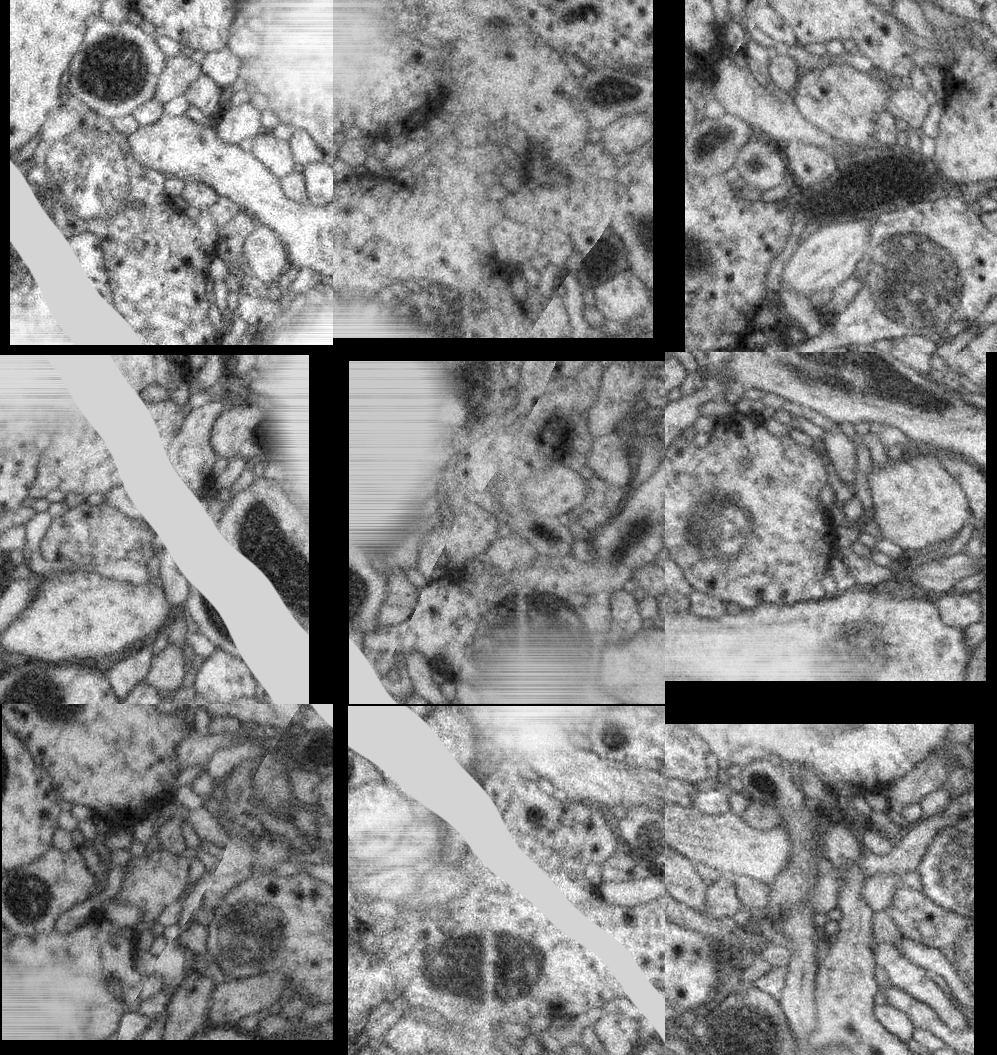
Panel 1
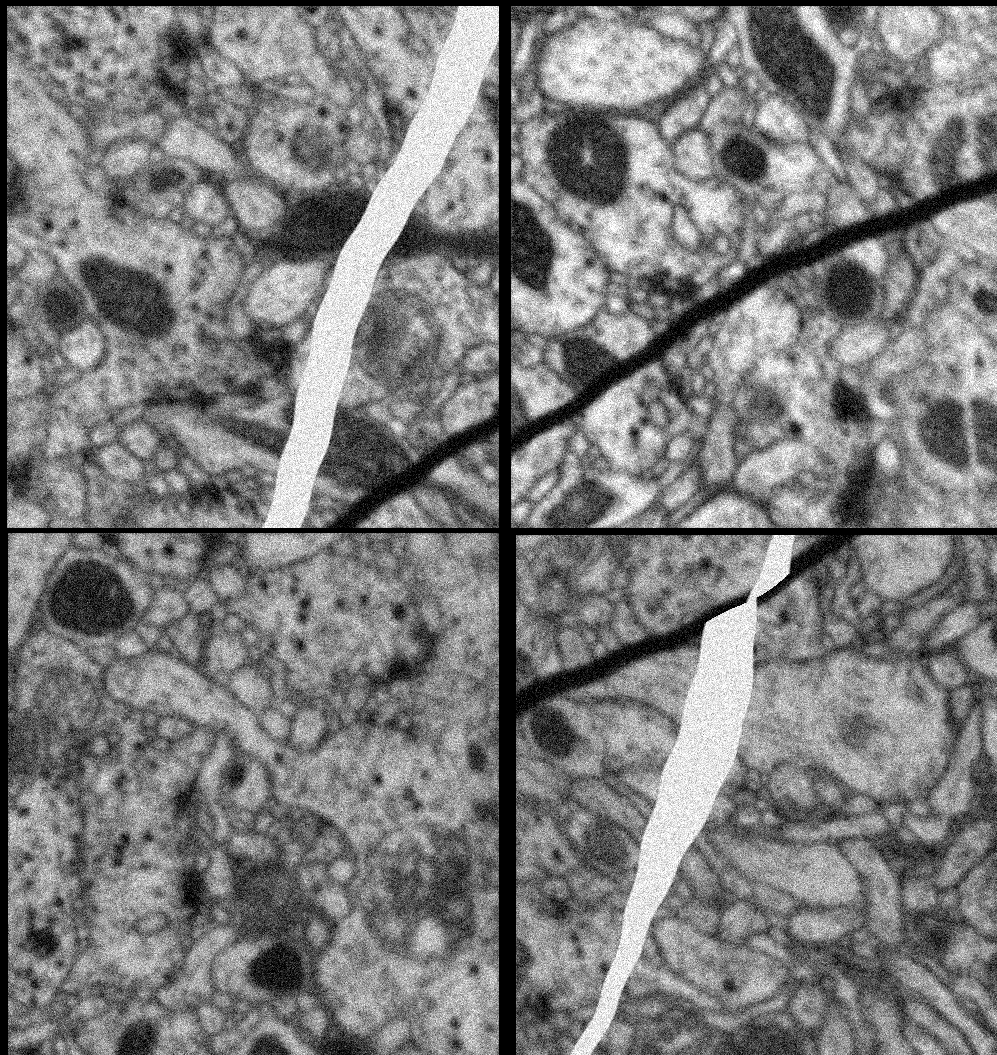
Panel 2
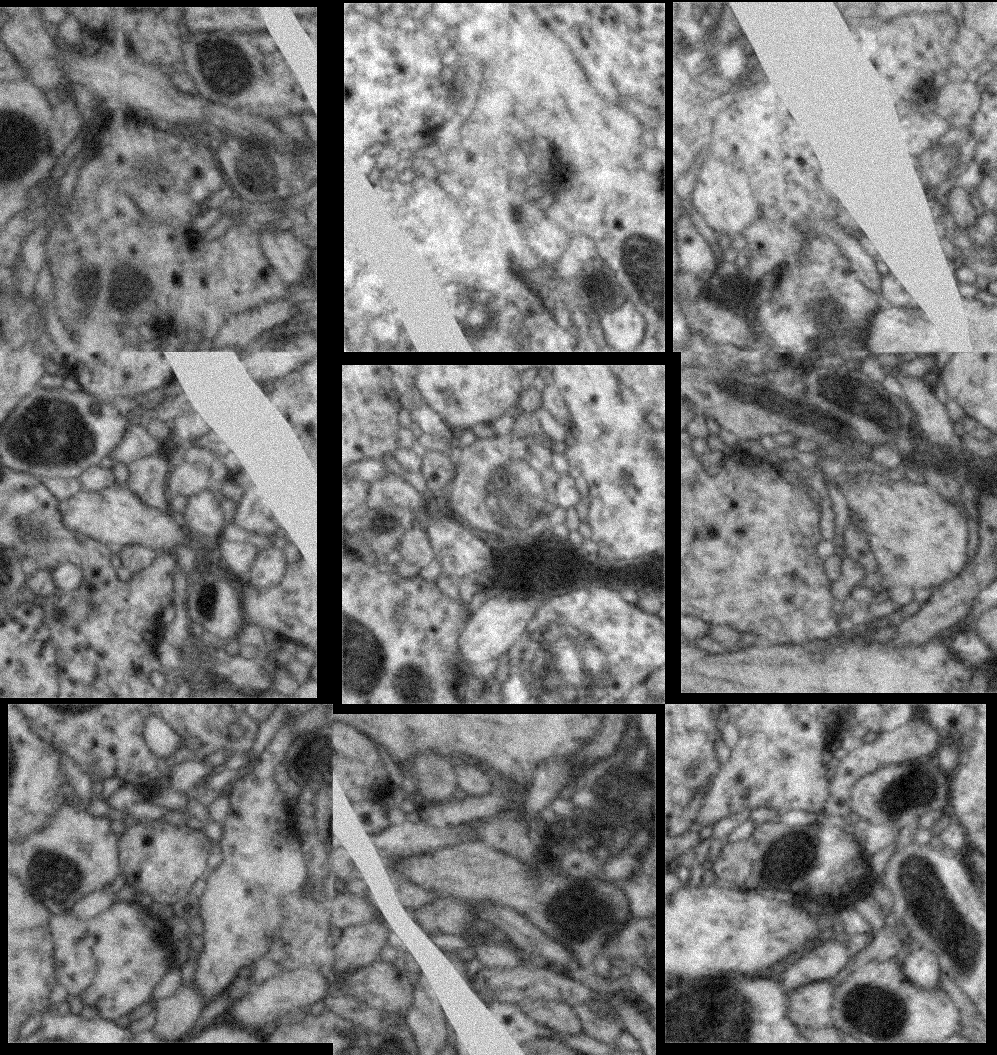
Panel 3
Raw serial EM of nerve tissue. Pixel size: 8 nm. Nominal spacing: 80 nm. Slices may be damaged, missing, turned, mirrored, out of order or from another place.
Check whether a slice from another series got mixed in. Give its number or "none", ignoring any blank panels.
none

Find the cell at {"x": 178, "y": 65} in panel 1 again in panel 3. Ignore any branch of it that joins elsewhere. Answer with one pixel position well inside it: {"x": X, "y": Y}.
{"x": 138, "y": 442}

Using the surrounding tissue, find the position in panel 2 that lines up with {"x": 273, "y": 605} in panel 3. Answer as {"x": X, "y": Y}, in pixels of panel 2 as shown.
{"x": 308, "y": 781}

